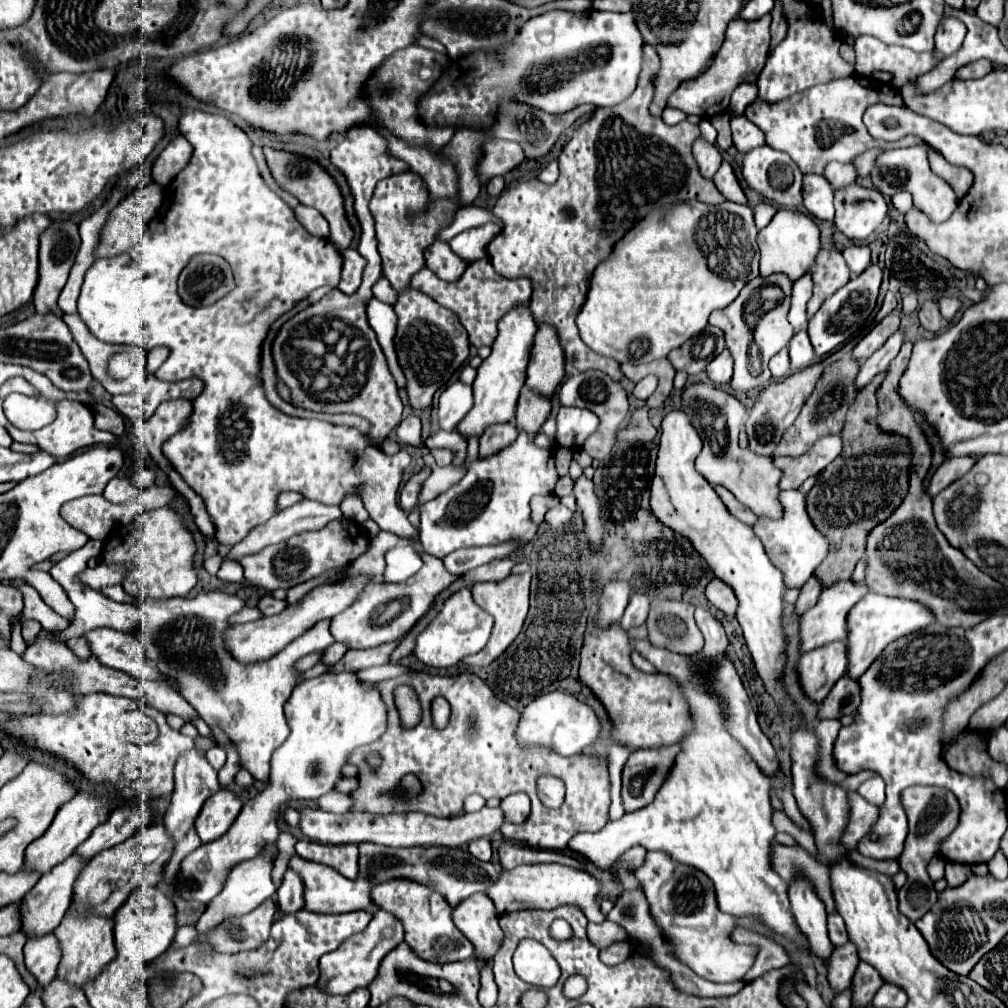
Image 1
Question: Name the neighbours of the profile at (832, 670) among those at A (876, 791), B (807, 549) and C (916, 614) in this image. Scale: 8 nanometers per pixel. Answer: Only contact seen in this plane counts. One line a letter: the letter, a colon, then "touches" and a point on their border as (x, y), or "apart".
A: apart
B: apart
C: touches (848, 655)

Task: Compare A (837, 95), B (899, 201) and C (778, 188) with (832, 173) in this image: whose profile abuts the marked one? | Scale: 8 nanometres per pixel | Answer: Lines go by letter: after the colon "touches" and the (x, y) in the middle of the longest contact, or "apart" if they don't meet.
A: touches (838, 162)
B: apart
C: apart

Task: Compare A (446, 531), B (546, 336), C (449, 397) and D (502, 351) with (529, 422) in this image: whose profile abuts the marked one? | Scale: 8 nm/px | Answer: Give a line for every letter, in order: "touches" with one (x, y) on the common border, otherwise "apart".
A: touches (526, 432)
B: touches (538, 391)
C: apart
D: touches (516, 403)

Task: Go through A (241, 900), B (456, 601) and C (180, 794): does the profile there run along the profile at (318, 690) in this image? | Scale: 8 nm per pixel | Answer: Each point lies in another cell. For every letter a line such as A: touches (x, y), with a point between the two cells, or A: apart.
A: touches (230, 873)
B: apart
C: touches (180, 861)

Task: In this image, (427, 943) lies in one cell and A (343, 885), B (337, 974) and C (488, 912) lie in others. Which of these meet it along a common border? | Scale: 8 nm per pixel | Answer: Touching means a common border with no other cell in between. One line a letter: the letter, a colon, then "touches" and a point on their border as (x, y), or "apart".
A: touches (372, 897)
B: touches (396, 916)
C: touches (461, 932)

